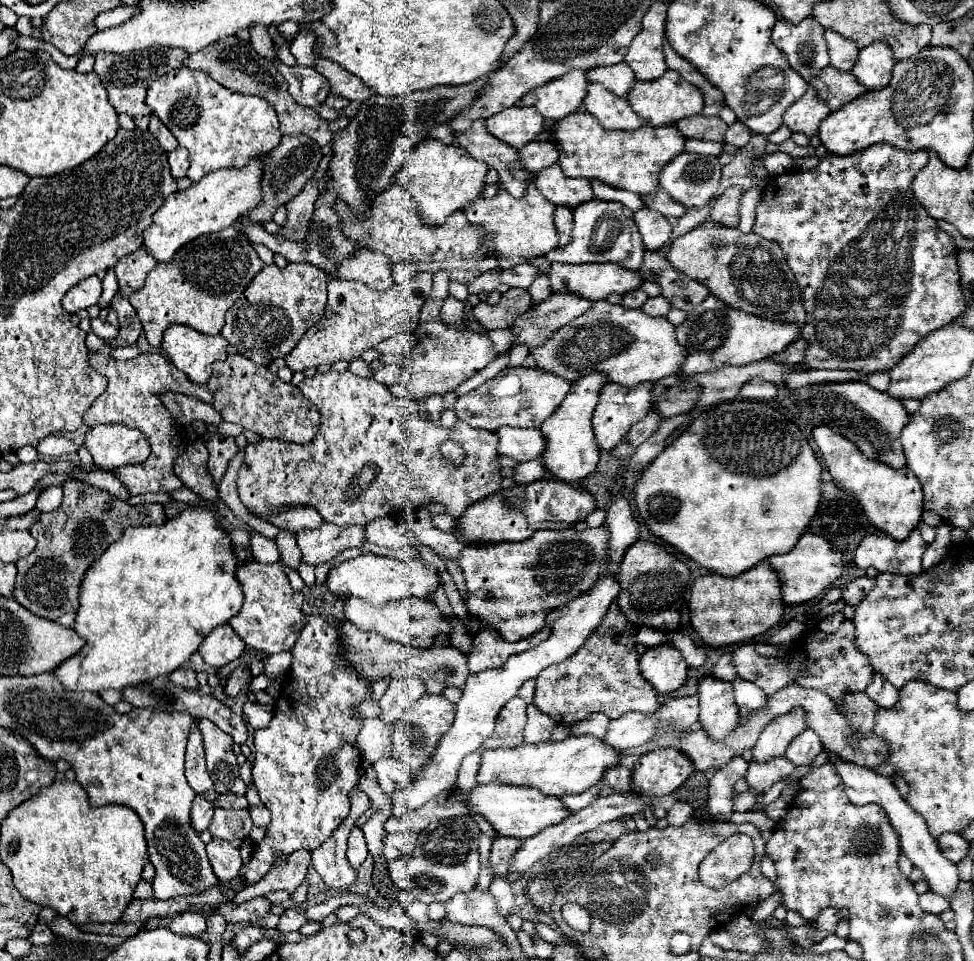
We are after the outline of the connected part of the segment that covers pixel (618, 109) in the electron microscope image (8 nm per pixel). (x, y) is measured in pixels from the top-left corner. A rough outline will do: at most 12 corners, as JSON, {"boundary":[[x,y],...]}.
{"boundary":[[588,83],[584,109],[608,131],[644,125],[626,99]]}

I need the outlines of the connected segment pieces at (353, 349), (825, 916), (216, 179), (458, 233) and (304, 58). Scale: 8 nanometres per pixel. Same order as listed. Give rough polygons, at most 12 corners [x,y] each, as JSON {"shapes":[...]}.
{"shapes":[[[432,277],[388,291],[330,279],[326,315],[292,371],[354,361],[414,333]],[[824,909],[814,921],[818,931],[834,933],[840,915]],[[260,165],[208,173],[174,193],[144,231],[170,263],[188,241],[234,225],[260,201]],[[392,183],[368,219],[344,203],[342,231],[392,265],[446,269],[468,285],[498,269],[464,213],[444,225],[420,221],[416,203]],[[299,32],[290,51],[298,65],[316,69],[314,37]]]}

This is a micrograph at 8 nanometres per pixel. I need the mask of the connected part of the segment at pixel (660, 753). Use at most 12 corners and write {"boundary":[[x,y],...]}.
{"boundary":[[656,749],[632,769],[634,791],[660,797],[696,771],[678,749]]}

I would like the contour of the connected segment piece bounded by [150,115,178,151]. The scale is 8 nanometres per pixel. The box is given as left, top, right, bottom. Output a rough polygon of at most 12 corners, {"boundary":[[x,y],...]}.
{"boundary":[[150,117],[150,131],[166,151],[178,149],[176,137],[158,117]]}

